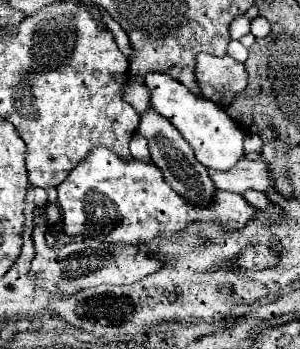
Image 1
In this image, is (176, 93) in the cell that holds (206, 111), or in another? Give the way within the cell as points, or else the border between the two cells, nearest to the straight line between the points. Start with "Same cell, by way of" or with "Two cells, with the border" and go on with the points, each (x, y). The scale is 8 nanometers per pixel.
Same cell, by way of (200, 109)

